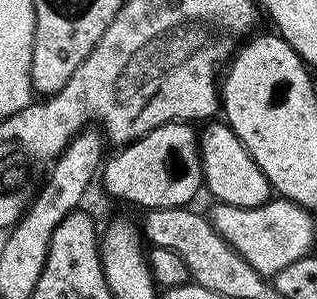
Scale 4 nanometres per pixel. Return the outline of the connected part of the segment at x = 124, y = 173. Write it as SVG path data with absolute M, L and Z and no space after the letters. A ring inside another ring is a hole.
M177 121L167 123L150 133L146 133L133 143L121 146L120 151L112 160L109 158L103 164L104 187L116 199L125 199L128 203L137 203L141 209L180 207L187 208L199 191L202 191L204 170L200 167L200 148L198 146L198 131L191 122Z

